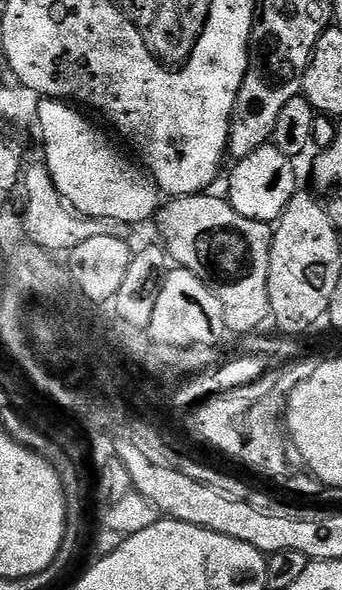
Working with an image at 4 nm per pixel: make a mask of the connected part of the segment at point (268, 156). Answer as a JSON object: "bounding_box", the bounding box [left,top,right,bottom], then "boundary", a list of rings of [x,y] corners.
{"bounding_box":[226,143,298,223],"boundary":[[[269,143],[258,147],[258,151],[239,158],[233,165],[236,166],[228,177],[226,200],[234,207],[234,211],[238,211],[238,215],[246,215],[246,219],[269,223],[279,221],[290,199],[298,192],[293,158],[282,155],[282,151]]]}

